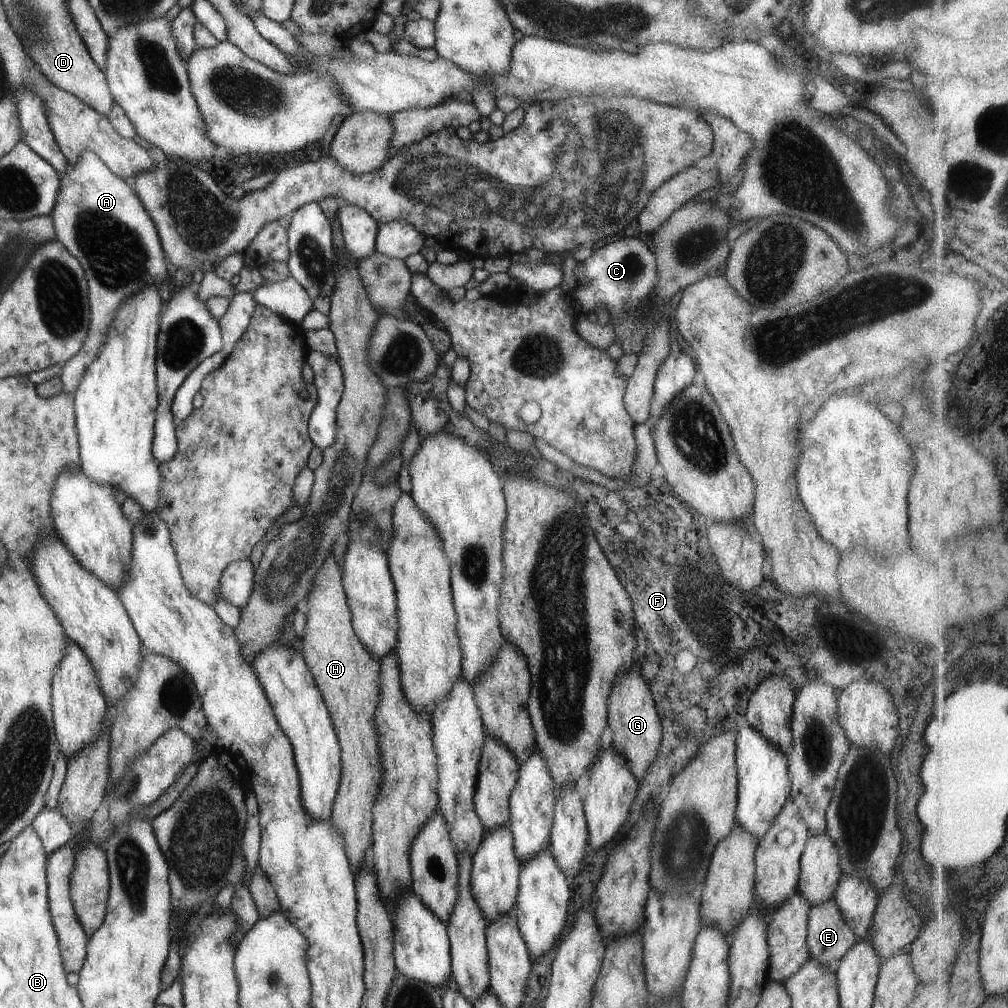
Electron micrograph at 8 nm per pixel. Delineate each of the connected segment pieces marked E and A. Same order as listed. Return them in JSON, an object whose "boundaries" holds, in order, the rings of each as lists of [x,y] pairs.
{"boundaries":[[[[834,896],[822,904],[811,906],[807,925],[807,946],[809,948],[809,956],[823,967],[830,966],[830,968],[832,968],[836,966],[841,958],[856,943],[856,936],[843,919],[839,906],[835,903]]],[[[82,150],[76,164],[66,164],[66,172],[60,180],[60,192],[50,216],[56,238],[78,258],[88,276],[91,306],[88,336],[82,348],[59,367],[63,392],[74,393],[86,366],[90,366],[90,362],[98,356],[106,340],[106,330],[110,328],[122,302],[134,296],[134,292],[154,284],[158,278],[164,278],[168,268],[158,230],[131,181],[111,172],[90,150]]]]}

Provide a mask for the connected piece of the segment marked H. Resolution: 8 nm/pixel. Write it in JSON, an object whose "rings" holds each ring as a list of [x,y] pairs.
{"rings":[[[332,549],[312,580],[308,597],[310,595],[312,600],[308,602],[301,652],[328,706],[341,747],[342,777],[330,820],[346,842],[346,855],[355,873],[362,865],[362,860],[371,852],[372,808],[380,792],[382,778],[378,734],[374,728],[374,716],[380,701],[380,662],[362,646],[356,636],[348,596],[344,590],[344,576]]]}

